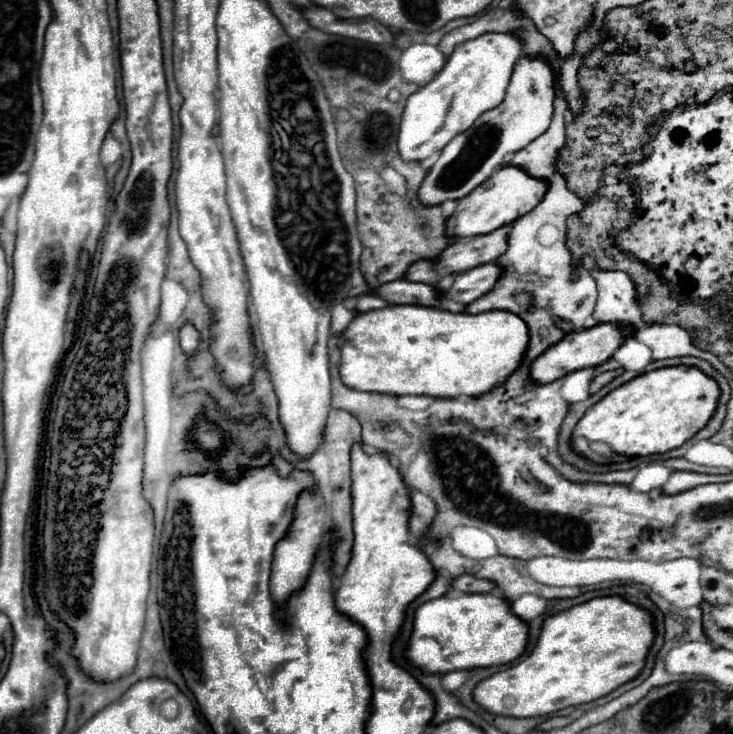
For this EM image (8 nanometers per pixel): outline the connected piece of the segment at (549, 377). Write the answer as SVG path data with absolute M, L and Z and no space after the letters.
M597 324L597 326L581 330L581 332L571 332L569 336L561 338L557 344L547 348L537 360L533 360L533 364L529 368L529 380L533 384L549 384L549 382L555 382L555 380L567 376L569 372L575 372L581 368L595 368L595 366L607 362L607 358L613 356L613 352L627 340L627 336L629 334L625 334L625 330L615 324Z

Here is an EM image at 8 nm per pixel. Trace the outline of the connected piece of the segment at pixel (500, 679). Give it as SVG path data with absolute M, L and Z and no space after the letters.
M619 596L593 598L589 602L571 606L565 612L547 616L531 654L525 656L519 664L507 670L499 670L491 674L489 678L481 680L473 688L473 700L487 712L493 712L499 716L517 716L517 718L545 716L545 714L559 712L567 706L593 702L609 694L611 690L619 688L621 684L633 680L643 670L645 656L649 652L653 638L655 638L653 618L645 610L625 602Z

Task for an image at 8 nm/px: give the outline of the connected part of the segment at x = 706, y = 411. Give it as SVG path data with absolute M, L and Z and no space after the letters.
M675 366L651 370L625 382L593 404L571 434L571 448L575 454L587 456L587 444L599 440L623 456L663 454L693 438L713 416L717 400L717 382L699 368Z

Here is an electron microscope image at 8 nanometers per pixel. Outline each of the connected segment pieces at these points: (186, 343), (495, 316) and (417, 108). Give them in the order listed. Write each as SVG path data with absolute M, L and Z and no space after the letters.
M185 322L181 328L179 328L179 344L181 344L181 350L189 356L193 356L199 348L199 342L201 342L201 334L199 330L191 324L191 322Z
M385 306L355 314L339 334L339 376L347 388L391 396L481 396L505 382L529 342L527 324L513 312L445 312L425 306Z
M481 34L459 44L449 56L445 68L423 88L407 98L397 148L405 162L421 162L449 144L457 134L473 126L473 120L501 104L513 66L523 50L515 34Z

